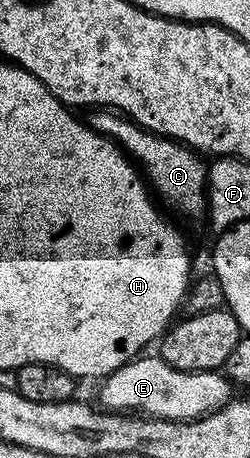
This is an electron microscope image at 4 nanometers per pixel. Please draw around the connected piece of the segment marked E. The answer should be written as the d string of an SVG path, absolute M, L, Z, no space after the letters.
M159 355L145 356L134 357L100 382L100 404L106 410L126 415L162 417L168 421L194 421L223 408L234 396L234 386L224 372L188 373L171 367Z

